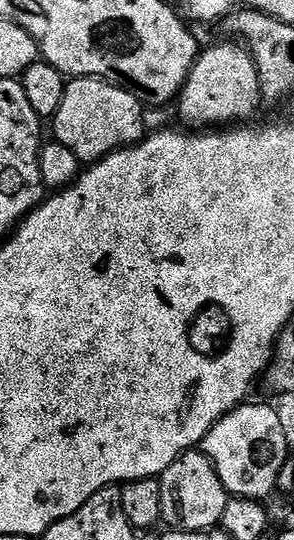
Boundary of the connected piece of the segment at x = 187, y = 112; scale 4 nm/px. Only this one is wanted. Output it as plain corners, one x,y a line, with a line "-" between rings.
232,43
236,45
212,45
208,50
201,52
199,56
196,58
196,62
194,63
194,67
190,71
190,75
186,79
186,83
184,84
184,88
180,90
178,94
178,106
180,105
180,117
185,121
185,126
195,127
197,130
204,131
209,127
228,127
233,123
244,123
247,117
252,117
256,113
256,108
259,105
262,105
262,94
260,92
260,72
258,71
258,67
254,63
254,59
252,58
252,54
248,52
247,48
243,44
240,43

